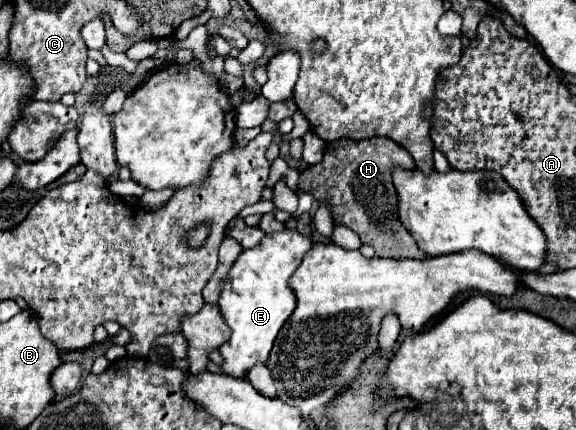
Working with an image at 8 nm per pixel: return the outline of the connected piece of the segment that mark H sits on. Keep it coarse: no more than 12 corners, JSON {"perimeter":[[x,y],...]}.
{"perimeter":[[340,138],[296,192],[332,206],[380,258],[426,254],[396,212],[394,140]]}

